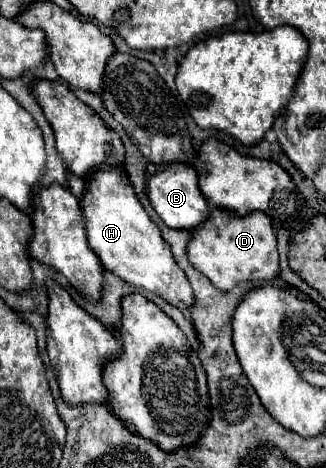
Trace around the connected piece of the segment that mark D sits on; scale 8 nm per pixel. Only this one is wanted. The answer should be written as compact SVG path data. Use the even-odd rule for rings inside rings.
M215 208L209 220L193 230L191 242L187 244L187 258L219 290L229 290L239 282L263 282L279 276L277 238L267 214L237 216L229 210Z

